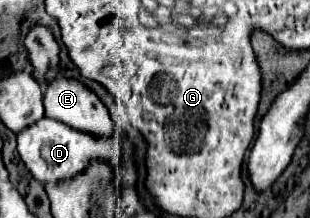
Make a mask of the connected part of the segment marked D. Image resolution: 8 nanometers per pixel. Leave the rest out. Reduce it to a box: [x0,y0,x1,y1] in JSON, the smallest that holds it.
[17,117,111,185]

